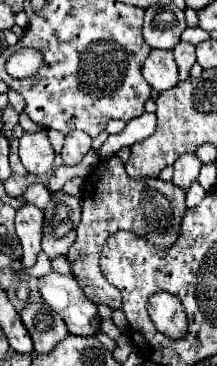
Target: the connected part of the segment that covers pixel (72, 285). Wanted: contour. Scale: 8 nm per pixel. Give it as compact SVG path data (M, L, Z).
M51 273L39 279L39 293L43 301L61 315L71 335L93 337L101 327L97 305L91 303L79 283L69 275Z

